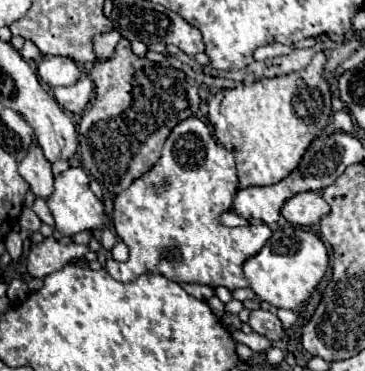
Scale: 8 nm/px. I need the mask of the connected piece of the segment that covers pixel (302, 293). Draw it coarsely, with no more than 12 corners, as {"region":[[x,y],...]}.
{"region":[[276,230],[244,262],[248,286],[298,312],[328,268],[314,232]]}

